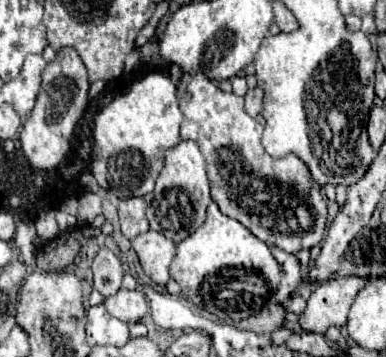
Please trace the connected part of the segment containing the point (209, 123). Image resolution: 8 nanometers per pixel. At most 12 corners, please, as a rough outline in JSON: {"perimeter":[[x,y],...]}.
{"perimeter":[[184,74],[182,140],[212,200],[290,254],[326,232],[322,188],[272,160],[244,98]]}

